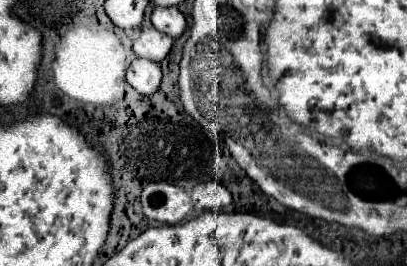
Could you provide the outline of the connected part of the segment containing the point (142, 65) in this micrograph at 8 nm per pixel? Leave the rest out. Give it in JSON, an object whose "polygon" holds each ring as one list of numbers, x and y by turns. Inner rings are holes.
{"polygon":[[135,59,127,69,127,83,141,95,153,95,161,85,161,67,149,59]]}

